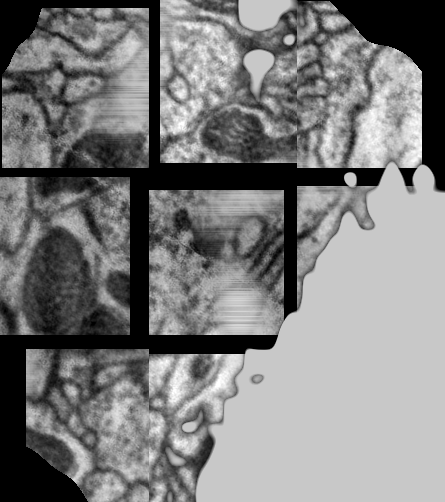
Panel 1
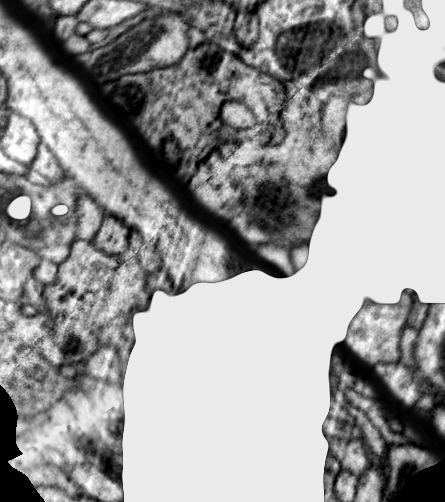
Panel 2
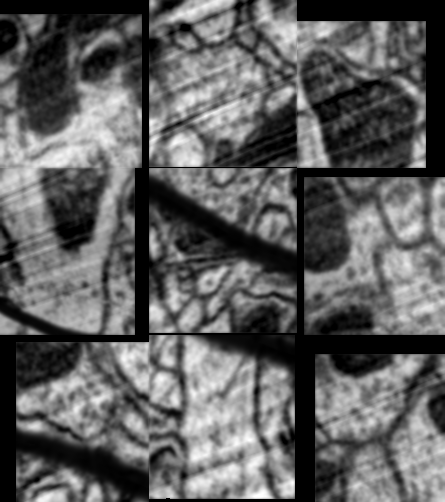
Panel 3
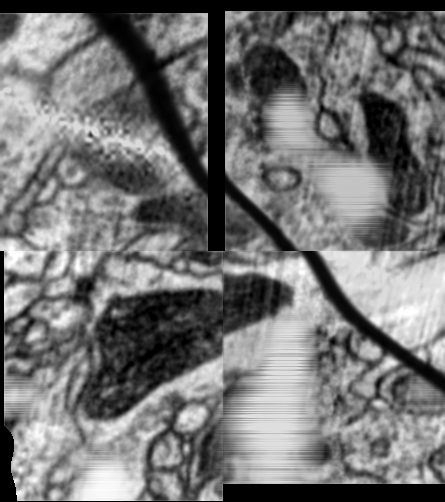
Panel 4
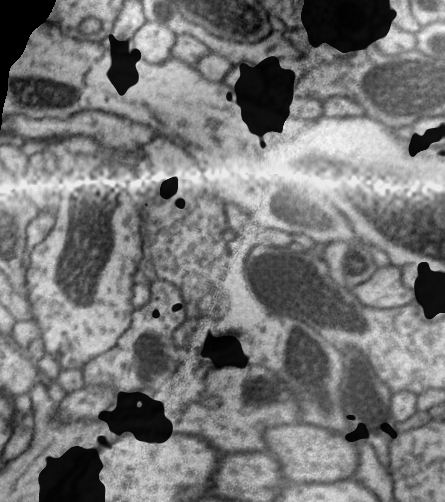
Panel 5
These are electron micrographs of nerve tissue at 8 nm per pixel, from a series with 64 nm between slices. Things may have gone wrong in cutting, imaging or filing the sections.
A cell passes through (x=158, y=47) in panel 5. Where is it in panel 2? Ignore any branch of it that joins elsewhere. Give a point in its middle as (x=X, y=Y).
(x=16, y=137)

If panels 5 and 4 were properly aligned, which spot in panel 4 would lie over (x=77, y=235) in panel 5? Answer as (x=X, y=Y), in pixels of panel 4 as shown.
(x=405, y=152)

